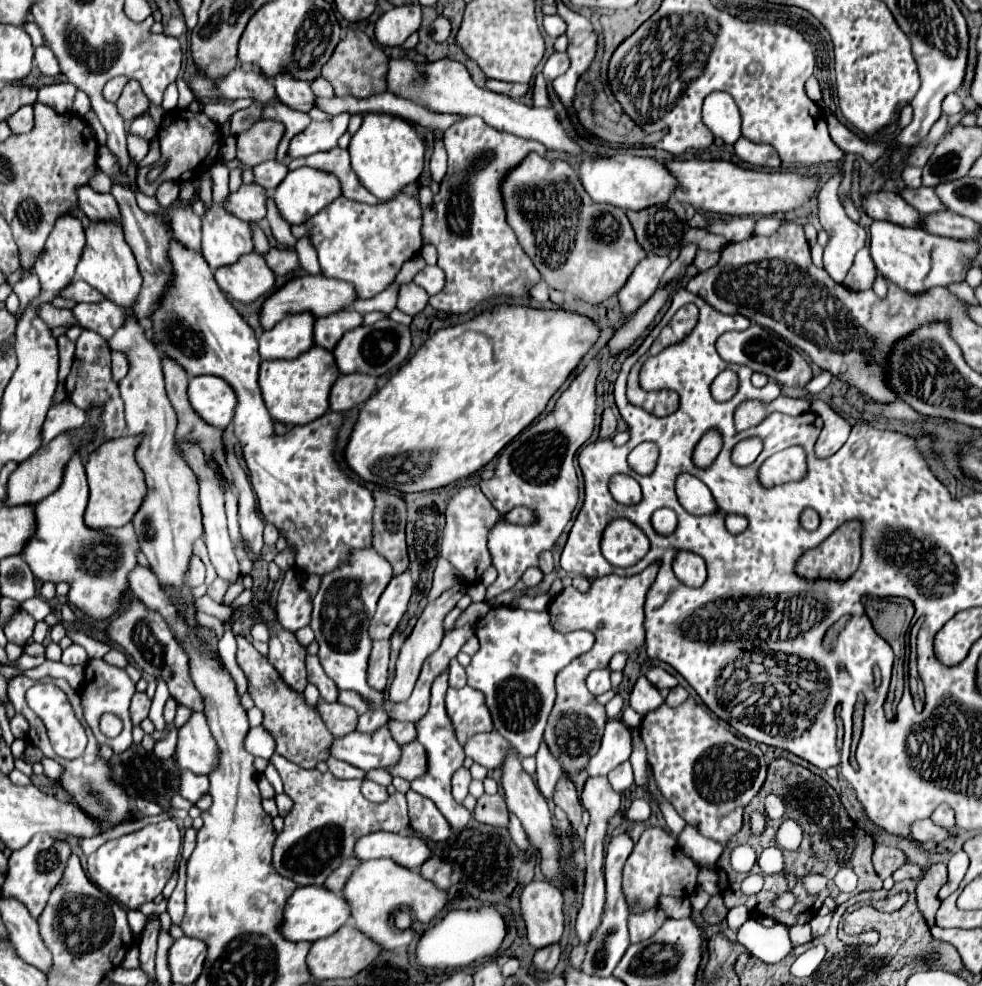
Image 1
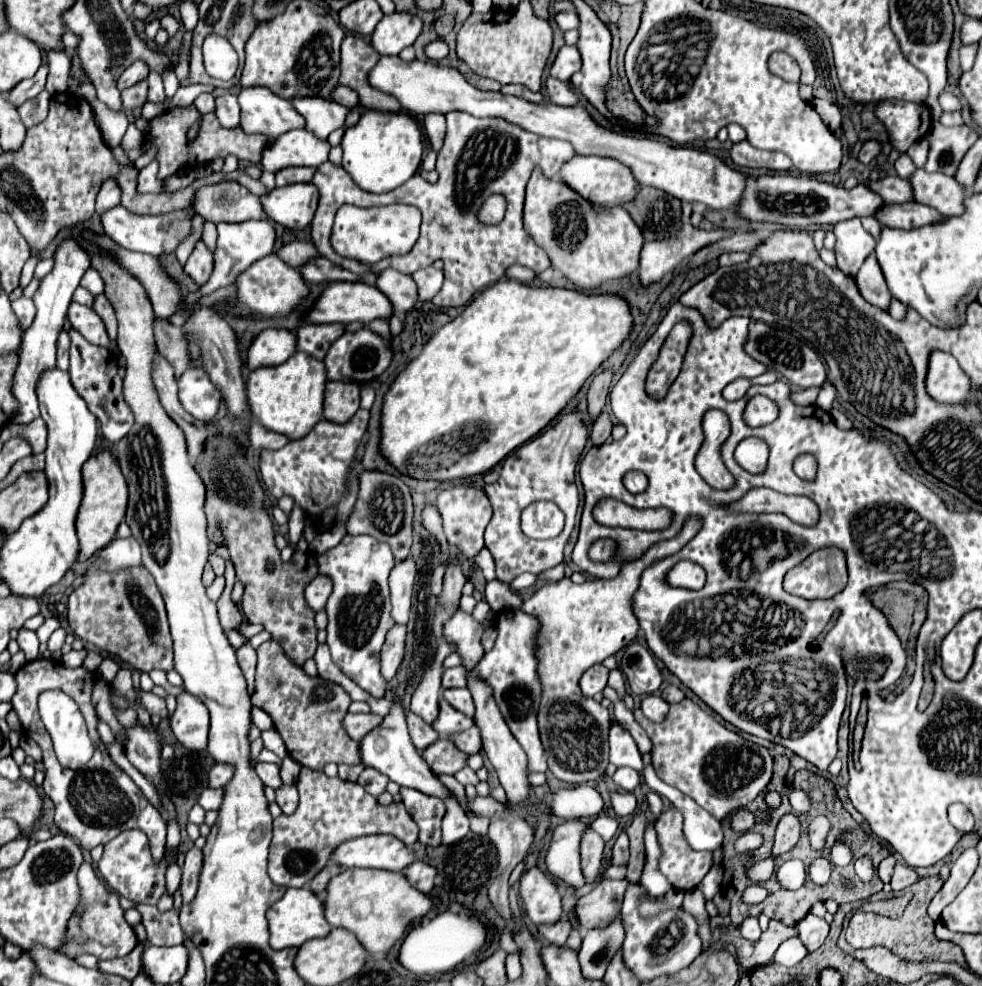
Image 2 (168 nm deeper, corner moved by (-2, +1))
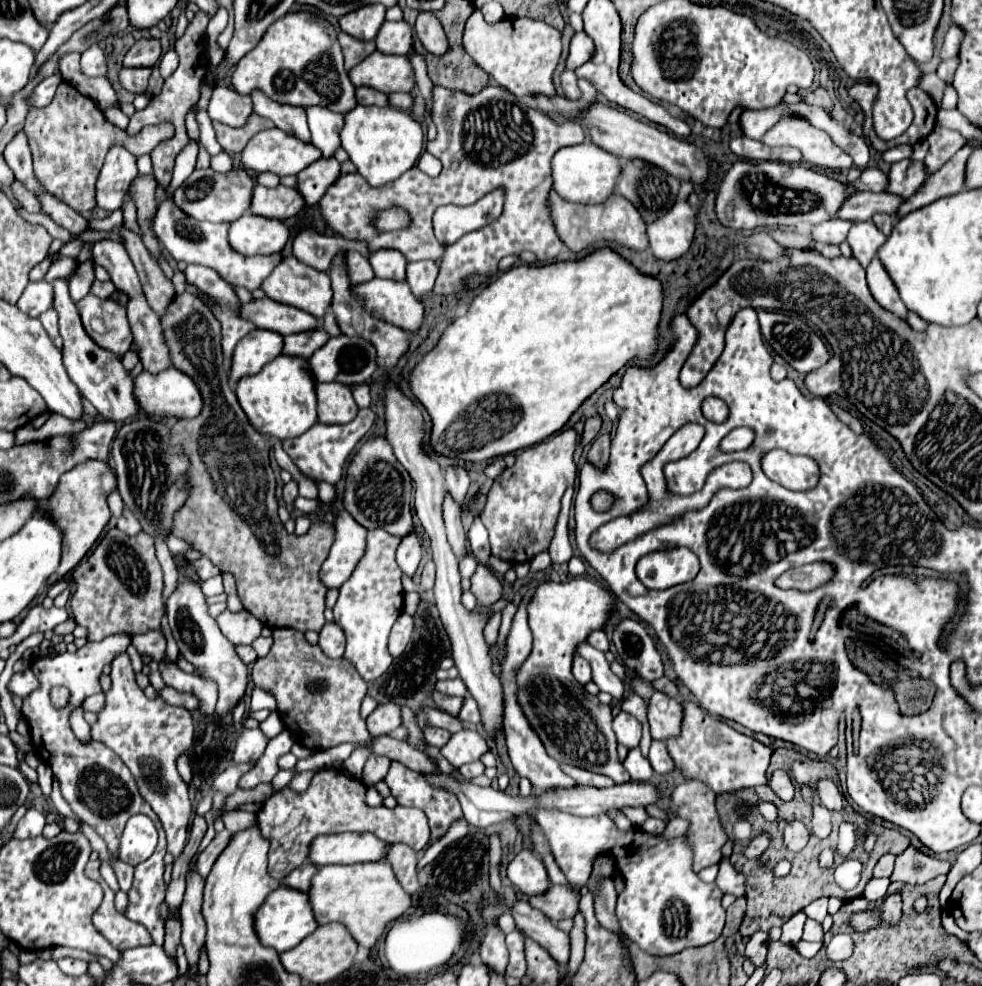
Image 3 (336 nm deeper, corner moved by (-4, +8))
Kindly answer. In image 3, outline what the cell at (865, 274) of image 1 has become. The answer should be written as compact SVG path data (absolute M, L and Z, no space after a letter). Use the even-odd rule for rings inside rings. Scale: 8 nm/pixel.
M873 258L871 264L867 266L867 284L873 294L873 298L889 312L899 316L901 320L907 320L907 308L897 296L897 288L893 288L893 282L889 280L885 268L881 268L879 258Z

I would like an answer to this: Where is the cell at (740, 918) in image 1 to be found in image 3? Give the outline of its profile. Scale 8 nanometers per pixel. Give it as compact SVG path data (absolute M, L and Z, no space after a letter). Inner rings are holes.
M757 932L751 936L751 940L747 942L747 950L745 950L745 956L755 964L755 968L761 968L765 964L765 958L767 958L767 934L763 932Z

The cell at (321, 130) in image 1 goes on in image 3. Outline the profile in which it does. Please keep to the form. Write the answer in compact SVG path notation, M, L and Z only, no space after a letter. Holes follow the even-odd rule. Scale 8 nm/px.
M279 128L259 132L241 152L241 164L245 170L257 174L273 172L277 176L297 174L319 158L321 152L317 152L313 144L305 144Z

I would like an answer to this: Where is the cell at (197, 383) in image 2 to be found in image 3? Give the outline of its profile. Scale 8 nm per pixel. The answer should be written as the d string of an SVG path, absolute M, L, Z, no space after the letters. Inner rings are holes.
M173 366L167 368L165 372L159 372L159 374L151 374L151 372L141 370L135 376L133 384L135 384L133 394L137 396L139 412L145 416L155 416L155 418L167 422L173 418L177 418L177 420L179 418L193 418L203 408L203 400L201 400L201 394L199 394L199 388L195 386L195 382Z

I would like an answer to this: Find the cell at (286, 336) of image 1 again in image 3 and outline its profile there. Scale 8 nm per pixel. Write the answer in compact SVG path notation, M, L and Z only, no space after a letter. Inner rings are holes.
M265 330L249 332L249 336L241 338L237 348L233 350L229 378L237 382L243 376L257 374L267 362L271 362L281 354L281 344L283 336L277 332Z

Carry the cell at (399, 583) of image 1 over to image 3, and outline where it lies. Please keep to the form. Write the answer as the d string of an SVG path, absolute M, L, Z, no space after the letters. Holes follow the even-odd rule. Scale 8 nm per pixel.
M413 530L409 536L401 538L401 544L397 548L397 564L403 574L413 576L419 562L421 562L421 542L417 532Z

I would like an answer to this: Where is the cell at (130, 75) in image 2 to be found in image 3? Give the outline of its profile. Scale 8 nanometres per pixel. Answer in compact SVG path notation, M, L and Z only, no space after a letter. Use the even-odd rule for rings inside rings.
M141 38L137 40L129 52L125 54L125 60L123 60L123 66L129 66L129 68L141 68L141 66L155 66L161 58L161 42L155 40L155 38Z

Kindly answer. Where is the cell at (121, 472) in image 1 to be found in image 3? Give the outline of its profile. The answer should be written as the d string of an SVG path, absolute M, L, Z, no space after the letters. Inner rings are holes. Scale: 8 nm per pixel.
M89 460L89 462L75 466L73 470L65 472L61 476L53 496L49 496L47 502L39 502L41 514L49 516L63 530L61 564L53 572L53 576L49 576L47 586L55 584L65 574L69 574L81 562L81 558L87 554L87 550L93 546L93 542L99 538L99 534L103 532L103 528L107 526L107 522L111 518L111 512L107 506L107 496L113 490L115 490L115 472L103 462Z

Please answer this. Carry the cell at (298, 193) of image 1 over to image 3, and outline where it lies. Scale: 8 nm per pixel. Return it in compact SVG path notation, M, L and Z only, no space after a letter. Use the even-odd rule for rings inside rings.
M257 184L253 188L251 196L251 214L255 216L265 216L265 218L279 218L285 220L289 216L297 216L297 212L303 208L305 200L303 196L287 186L277 186L277 188L265 188Z

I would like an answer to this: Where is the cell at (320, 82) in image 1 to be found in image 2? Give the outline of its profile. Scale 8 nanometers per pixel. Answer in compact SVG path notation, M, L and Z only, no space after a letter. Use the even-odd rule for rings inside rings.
M337 85L335 91L331 91L331 99L347 109L353 109L357 105L357 93L345 85Z

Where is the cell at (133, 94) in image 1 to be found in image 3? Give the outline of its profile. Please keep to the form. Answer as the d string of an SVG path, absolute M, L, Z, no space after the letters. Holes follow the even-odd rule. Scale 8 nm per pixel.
M121 68L119 82L131 94L143 94L147 90L147 80L151 76L151 68Z

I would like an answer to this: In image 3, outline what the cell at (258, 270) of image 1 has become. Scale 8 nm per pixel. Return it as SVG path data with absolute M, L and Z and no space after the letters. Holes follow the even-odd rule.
M295 256L283 258L283 262L263 282L263 290L265 290L265 294L271 300L279 300L279 302L285 302L289 306L301 308L301 310L313 314L315 318L323 318L325 316L327 308L331 306L331 298L333 298L329 274L327 272L319 272L319 270L299 262Z

